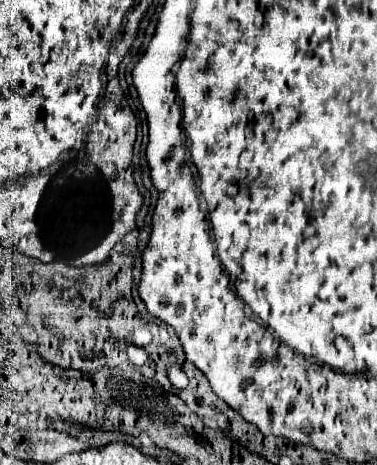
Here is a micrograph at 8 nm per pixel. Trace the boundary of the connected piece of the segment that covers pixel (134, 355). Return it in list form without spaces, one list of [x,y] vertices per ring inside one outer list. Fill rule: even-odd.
[[[129,346],[129,360],[135,364],[135,366],[143,366],[145,362],[147,362],[147,354],[145,354],[145,350],[143,348],[139,348],[139,346]]]

